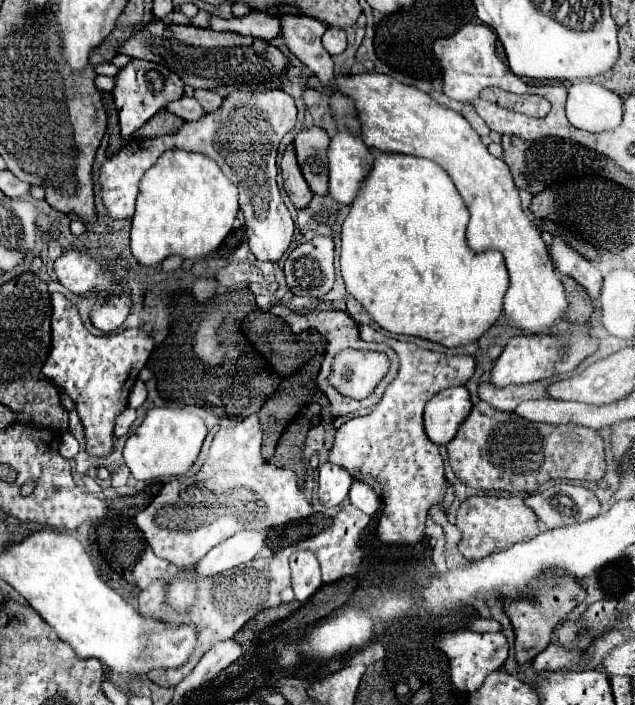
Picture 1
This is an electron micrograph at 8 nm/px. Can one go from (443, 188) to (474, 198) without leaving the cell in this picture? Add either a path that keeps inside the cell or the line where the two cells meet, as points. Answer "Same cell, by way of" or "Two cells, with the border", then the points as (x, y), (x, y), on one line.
Two cells, with the border (401, 154), (430, 159), (447, 172), (470, 213), (470, 219), (466, 226), (468, 246), (474, 252), (494, 249)

